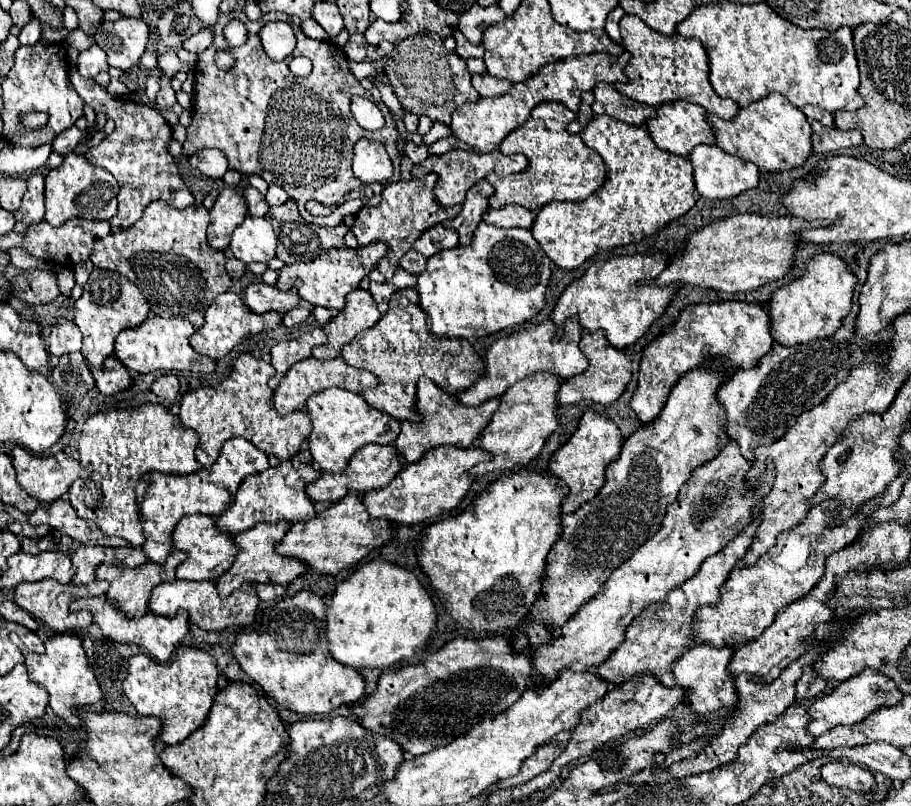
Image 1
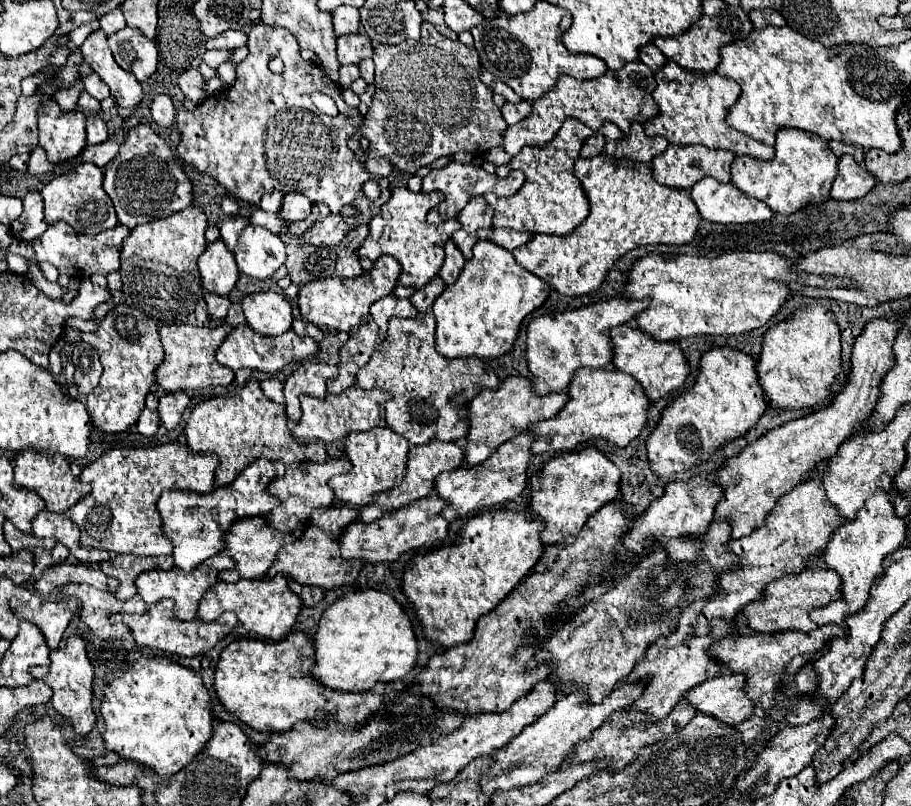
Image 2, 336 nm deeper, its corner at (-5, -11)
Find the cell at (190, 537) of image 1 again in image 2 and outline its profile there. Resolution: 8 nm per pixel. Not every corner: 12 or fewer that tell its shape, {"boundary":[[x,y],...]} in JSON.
{"boundary":[[245,517],[223,535],[235,569],[219,581],[261,579],[295,537]]}

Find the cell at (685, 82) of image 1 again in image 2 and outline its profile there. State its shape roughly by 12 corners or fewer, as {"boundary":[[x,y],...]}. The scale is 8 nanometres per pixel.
{"boundary":[[667,61],[647,135],[773,159],[725,123],[739,85]]}

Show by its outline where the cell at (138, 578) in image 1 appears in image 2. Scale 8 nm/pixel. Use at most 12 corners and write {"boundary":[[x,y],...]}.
{"boundary":[[217,553],[191,571],[147,571],[137,593],[147,605],[175,601],[181,621],[197,617],[205,591],[217,573],[233,569],[229,555]]}

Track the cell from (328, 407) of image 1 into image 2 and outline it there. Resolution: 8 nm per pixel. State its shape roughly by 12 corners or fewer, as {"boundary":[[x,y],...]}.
{"boundary":[[391,427],[353,431],[337,499],[363,507],[401,483],[409,443]]}

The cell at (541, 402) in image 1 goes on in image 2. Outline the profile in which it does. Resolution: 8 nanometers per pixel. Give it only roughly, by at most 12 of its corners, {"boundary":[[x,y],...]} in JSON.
{"boundary":[[581,367],[529,427],[533,455],[603,437],[627,447],[649,401],[627,373]]}

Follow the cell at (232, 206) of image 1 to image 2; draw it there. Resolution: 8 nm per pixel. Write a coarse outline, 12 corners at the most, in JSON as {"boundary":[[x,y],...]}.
{"boundary":[[223,239],[199,257],[205,291],[229,295],[239,269]]}

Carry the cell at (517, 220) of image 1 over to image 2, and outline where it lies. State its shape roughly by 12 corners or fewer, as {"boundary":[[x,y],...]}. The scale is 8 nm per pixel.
{"boundary":[[479,229],[479,239],[489,239],[509,251],[533,237],[529,231]]}

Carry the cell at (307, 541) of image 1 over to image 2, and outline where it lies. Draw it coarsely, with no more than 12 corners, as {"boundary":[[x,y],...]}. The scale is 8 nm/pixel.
{"boundary":[[435,495],[353,521],[339,537],[343,559],[393,563],[445,539]]}

